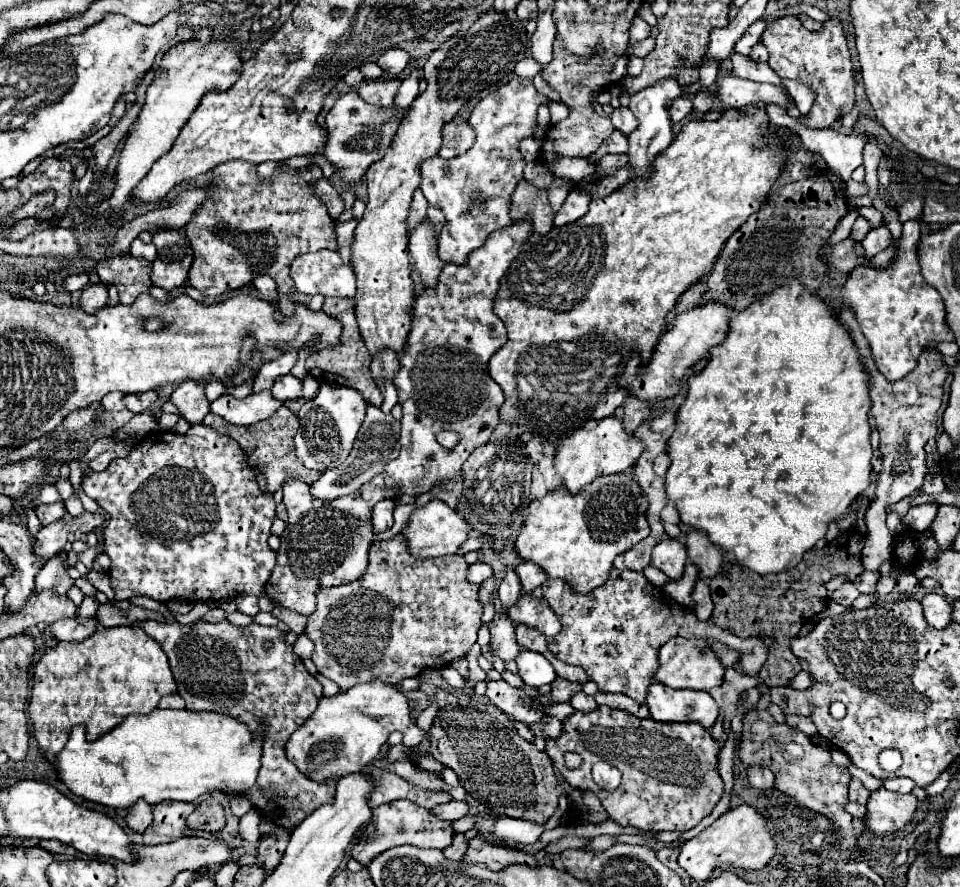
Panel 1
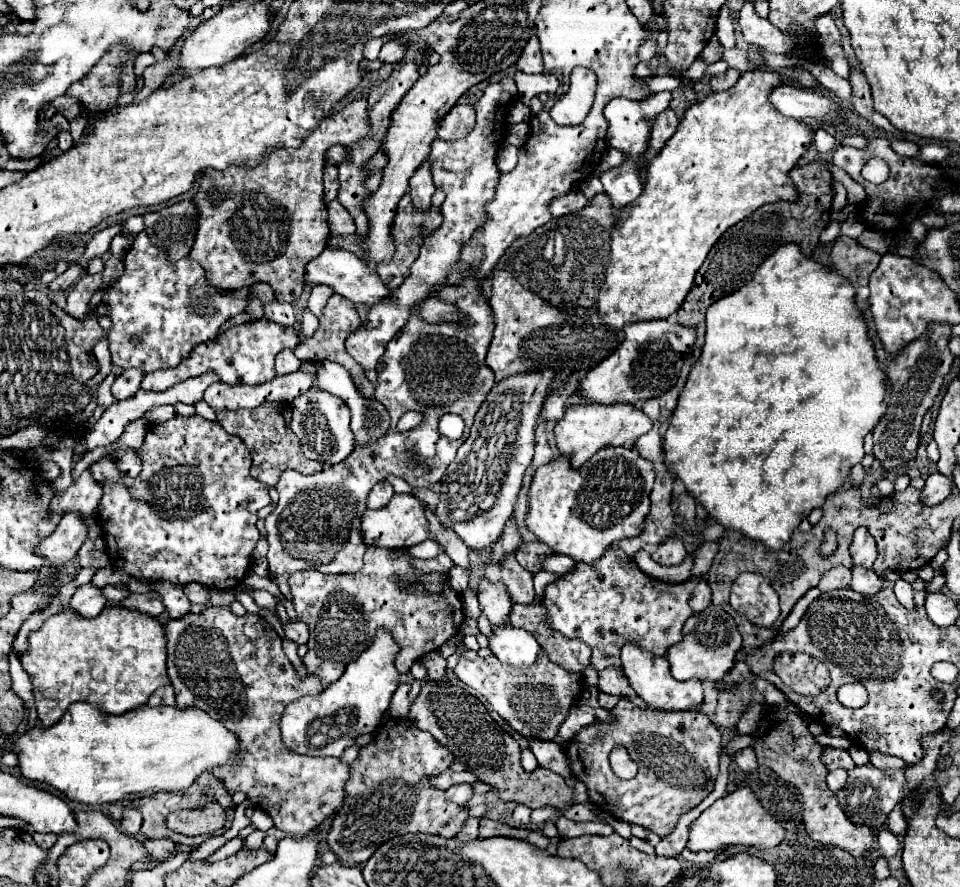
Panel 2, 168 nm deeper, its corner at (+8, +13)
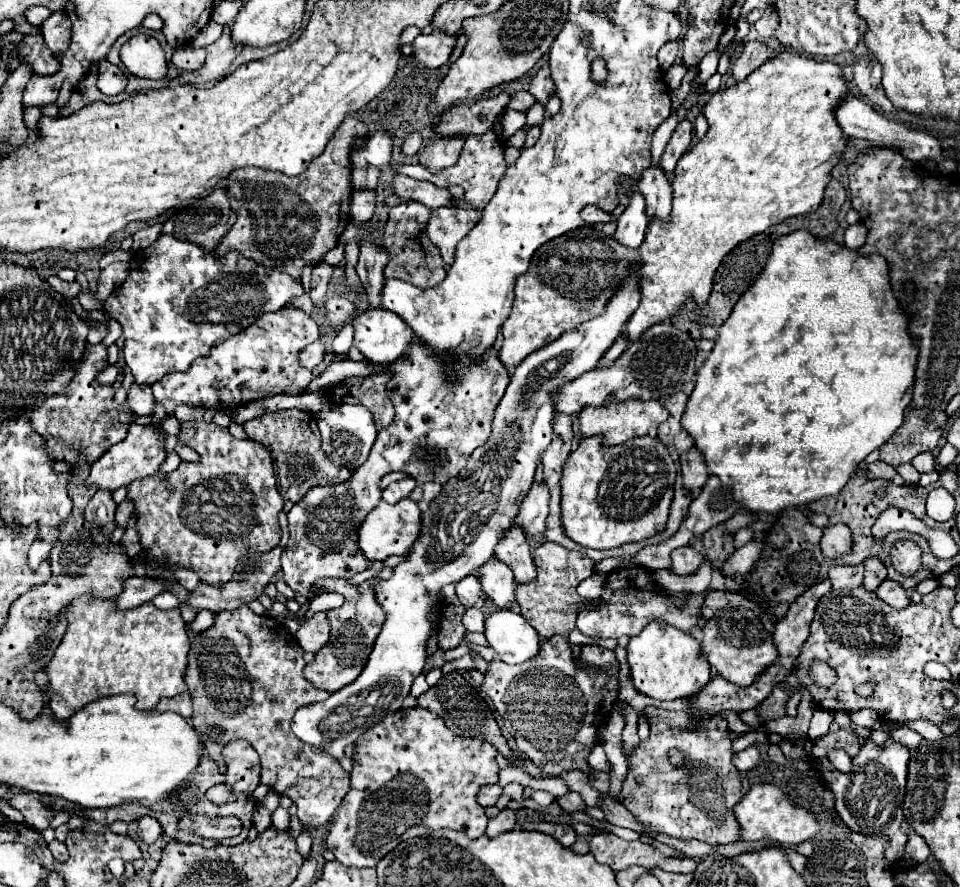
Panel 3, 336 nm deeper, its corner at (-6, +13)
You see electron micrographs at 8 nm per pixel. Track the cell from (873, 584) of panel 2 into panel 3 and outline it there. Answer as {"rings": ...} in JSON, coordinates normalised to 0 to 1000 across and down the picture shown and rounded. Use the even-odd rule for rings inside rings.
{"rings":[[[929,654],[919,656],[919,663],[915,663],[913,672],[933,688],[942,688],[948,683],[948,674],[946,674],[944,665],[935,656],[929,656]]]}

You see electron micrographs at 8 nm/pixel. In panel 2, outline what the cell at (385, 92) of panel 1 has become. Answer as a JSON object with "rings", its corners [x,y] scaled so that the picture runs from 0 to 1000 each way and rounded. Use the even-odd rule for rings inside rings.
{"rings":[[[375,108],[346,131],[340,131],[335,140],[315,160],[313,167],[285,169],[267,187],[242,185],[235,192],[217,189],[208,201],[208,212],[204,221],[200,223],[206,237],[206,259],[202,277],[196,286],[198,293],[204,293],[213,302],[217,320],[231,327],[246,327],[275,316],[285,325],[292,340],[306,343],[317,329],[317,293],[325,293],[327,289],[331,289],[340,280],[344,266],[335,210],[338,171],[344,162],[367,165],[375,156],[379,156],[383,147],[383,110]]]}

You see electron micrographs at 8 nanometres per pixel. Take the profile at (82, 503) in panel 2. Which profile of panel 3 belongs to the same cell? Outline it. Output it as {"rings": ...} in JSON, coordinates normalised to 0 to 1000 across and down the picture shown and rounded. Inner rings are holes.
{"rings":[[[156,476],[154,480],[152,478],[135,480],[135,492],[131,496],[119,501],[104,519],[98,521],[90,543],[98,546],[102,550],[121,552],[125,548],[133,548],[140,541],[148,541],[156,534],[163,534],[167,523],[173,519],[171,498],[173,498],[173,487],[169,485],[169,476]]]}

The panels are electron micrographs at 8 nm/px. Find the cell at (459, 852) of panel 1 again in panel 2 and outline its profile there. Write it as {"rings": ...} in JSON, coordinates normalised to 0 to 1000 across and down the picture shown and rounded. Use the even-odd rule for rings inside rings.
{"rings":[[[488,922],[481,931],[481,936],[475,940],[475,947],[479,947],[479,949],[494,947],[498,943],[498,927],[500,927],[500,922]]]}

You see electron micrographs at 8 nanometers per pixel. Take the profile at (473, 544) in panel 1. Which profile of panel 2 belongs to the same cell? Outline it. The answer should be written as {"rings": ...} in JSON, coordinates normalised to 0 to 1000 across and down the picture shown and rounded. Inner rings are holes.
{"rings":[[[442,609],[442,613],[435,613],[431,618],[427,618],[425,622],[429,622],[433,629],[454,629],[460,622],[460,616],[454,609]]]}

